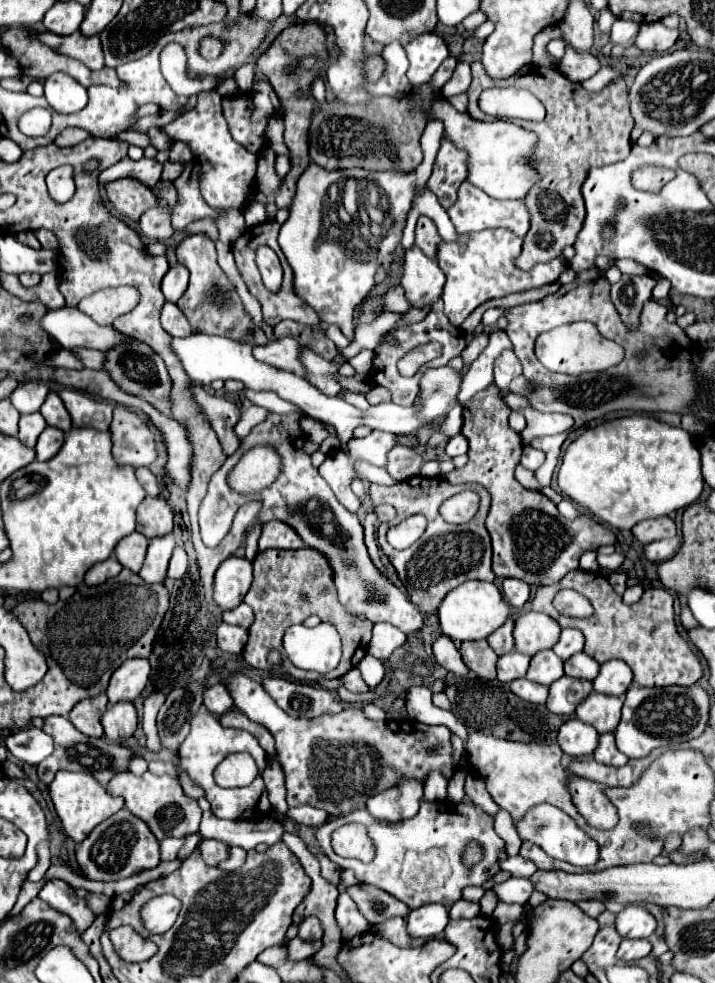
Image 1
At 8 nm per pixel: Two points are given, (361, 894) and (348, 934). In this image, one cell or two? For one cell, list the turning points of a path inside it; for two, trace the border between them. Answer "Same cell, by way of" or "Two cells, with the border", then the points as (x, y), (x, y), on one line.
Two cells, with the border (346, 892), (357, 904), (363, 917), (372, 926)

